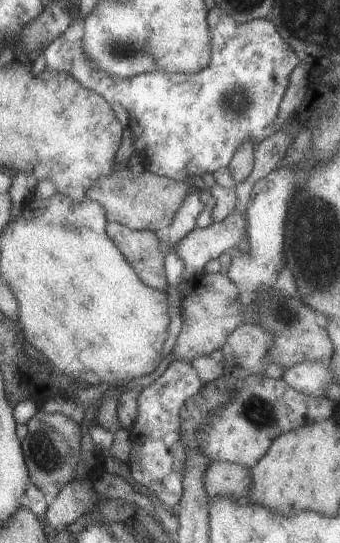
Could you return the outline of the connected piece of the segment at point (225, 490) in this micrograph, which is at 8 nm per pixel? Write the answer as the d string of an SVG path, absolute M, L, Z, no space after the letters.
M214 461L209 463L203 478L208 497L220 495L238 500L249 498L251 491L249 469L239 464Z

